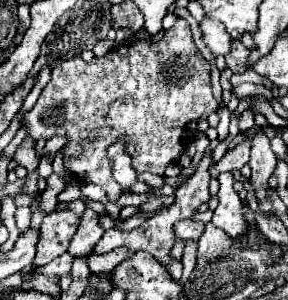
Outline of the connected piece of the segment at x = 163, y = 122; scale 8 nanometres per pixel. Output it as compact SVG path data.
M177 18L175 26L171 26L169 30L165 30L163 38L157 40L157 42L151 42L151 40L135 40L135 42L131 42L131 44L127 44L127 46L117 46L117 48L109 50L109 52L107 52L105 56L101 56L101 58L95 56L91 62L85 62L85 60L79 58L79 56L59 62L59 64L55 66L55 70L51 72L51 80L49 80L49 84L43 88L43 92L41 92L37 104L33 106L31 112L25 114L23 124L27 126L27 132L29 132L35 140L39 140L39 138L51 138L51 136L57 136L57 134L59 134L59 136L65 136L67 142L69 142L69 144L65 146L65 154L63 154L65 166L79 178L80 182L91 182L101 186L102 189L105 190L109 201L114 203L121 196L123 190L121 190L119 184L113 179L111 161L107 158L107 146L109 146L111 142L115 142L117 138L123 136L123 138L125 138L125 150L127 150L129 156L133 158L133 168L135 168L137 172L151 172L151 174L163 176L165 168L167 168L171 162L175 162L175 160L181 156L181 152L183 152L183 132L185 132L187 124L193 122L193 120L199 120L203 114L215 112L217 108L219 108L219 102L215 100L215 96L213 96L213 92L211 92L211 64L201 56L199 48L195 46L195 42L193 42L193 38L191 38L191 28L189 28L187 20L185 20L185 18Z

